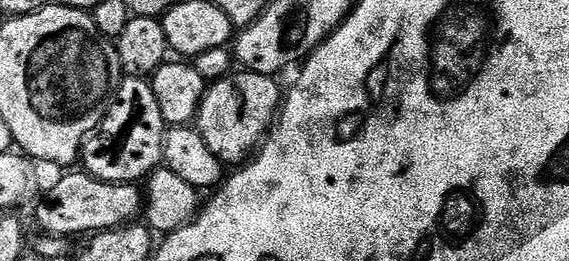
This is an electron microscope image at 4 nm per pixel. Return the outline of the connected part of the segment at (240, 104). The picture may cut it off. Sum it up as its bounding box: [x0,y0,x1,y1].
[195,71,283,167]

